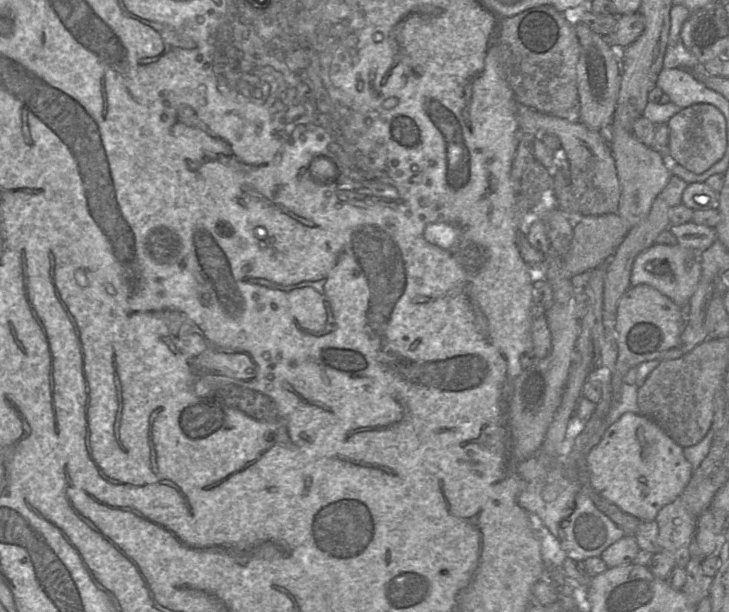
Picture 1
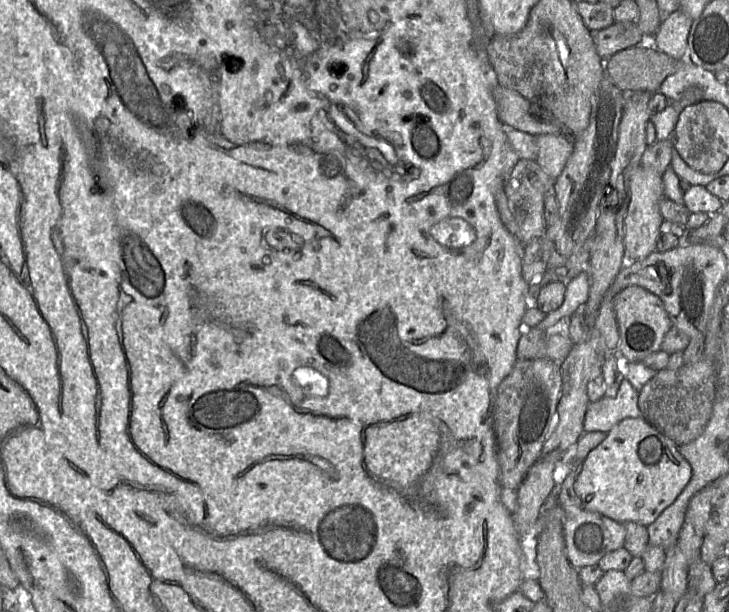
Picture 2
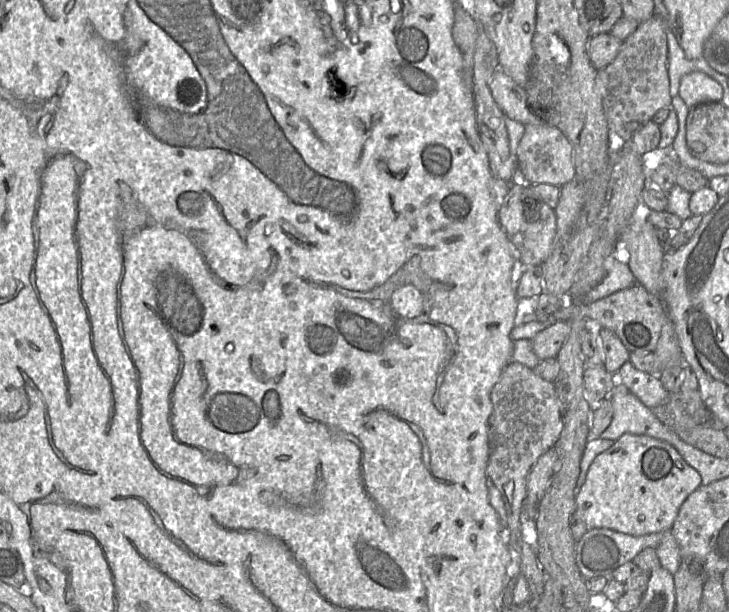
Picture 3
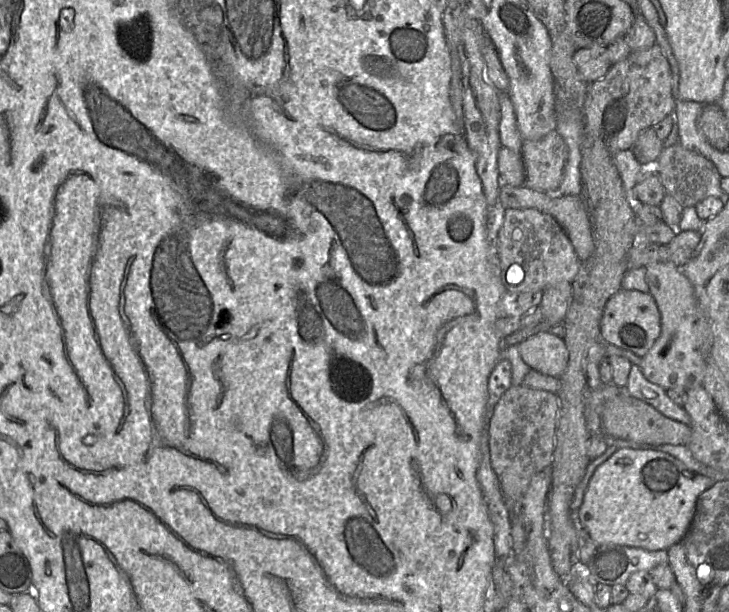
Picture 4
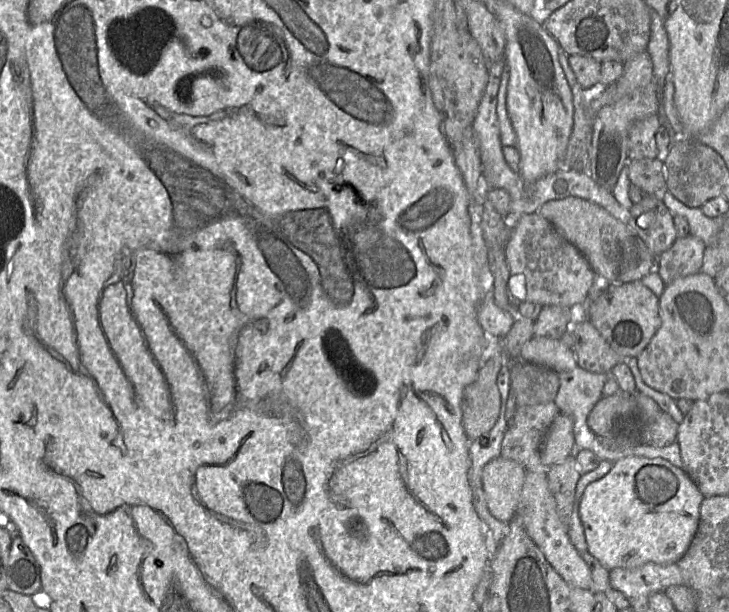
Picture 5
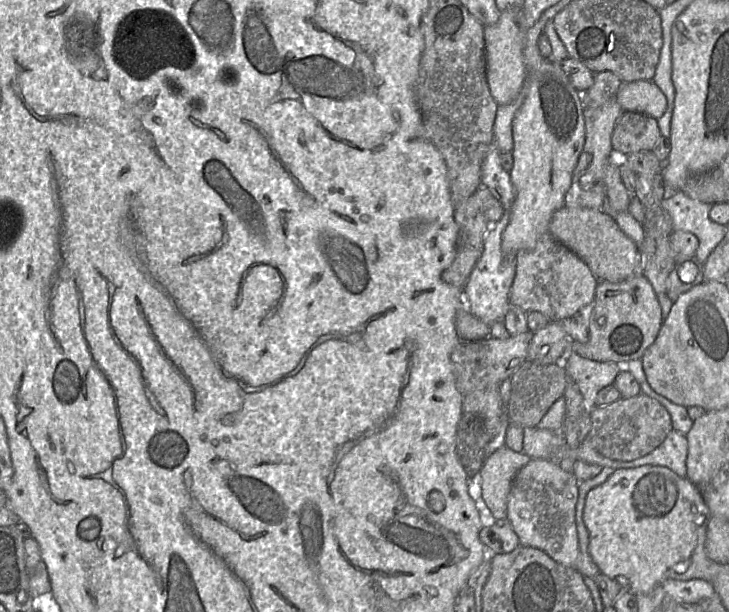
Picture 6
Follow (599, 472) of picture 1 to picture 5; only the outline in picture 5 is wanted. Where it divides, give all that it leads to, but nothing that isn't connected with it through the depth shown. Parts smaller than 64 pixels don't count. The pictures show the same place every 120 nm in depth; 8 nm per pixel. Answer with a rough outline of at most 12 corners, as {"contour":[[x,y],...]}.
{"contour":[[626,457],[579,514],[608,570],[676,563],[704,496],[662,458]]}

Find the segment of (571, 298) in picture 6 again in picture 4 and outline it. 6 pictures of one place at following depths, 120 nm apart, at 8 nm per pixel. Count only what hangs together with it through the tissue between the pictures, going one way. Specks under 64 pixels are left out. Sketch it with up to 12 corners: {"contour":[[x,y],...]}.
{"contour":[[505,210],[498,233],[507,292],[572,283],[582,262],[557,221]]}

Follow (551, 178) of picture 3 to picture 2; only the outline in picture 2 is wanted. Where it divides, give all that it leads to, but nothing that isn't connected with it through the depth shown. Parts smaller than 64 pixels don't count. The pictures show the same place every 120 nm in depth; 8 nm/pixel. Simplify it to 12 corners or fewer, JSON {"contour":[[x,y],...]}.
{"contour":[[540,134],[537,163],[552,179],[573,152],[566,135]]}

